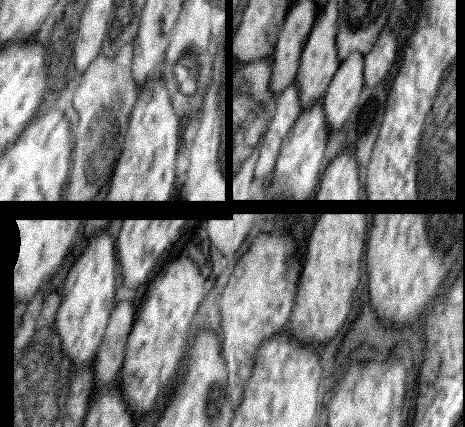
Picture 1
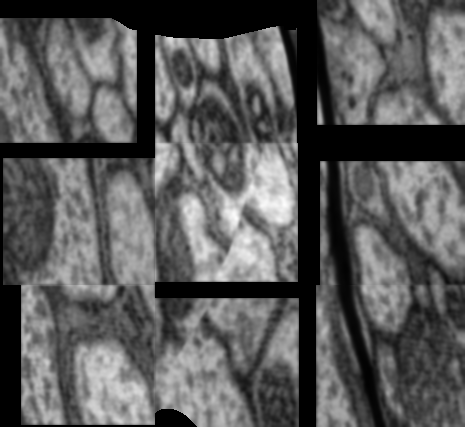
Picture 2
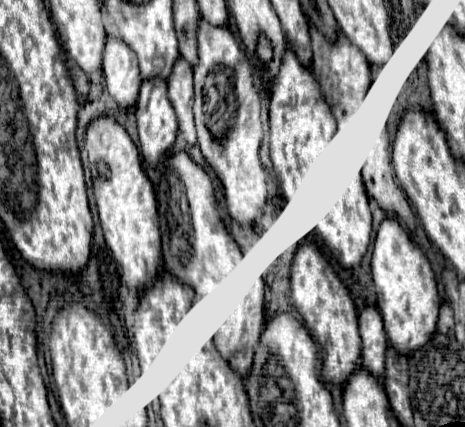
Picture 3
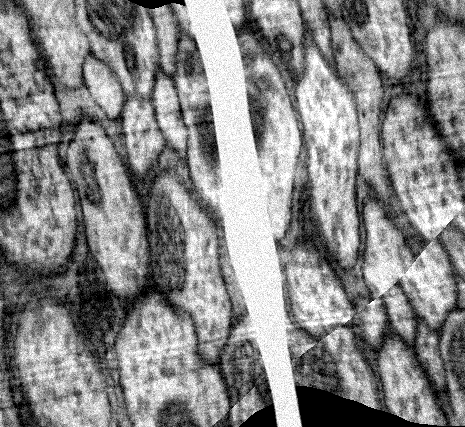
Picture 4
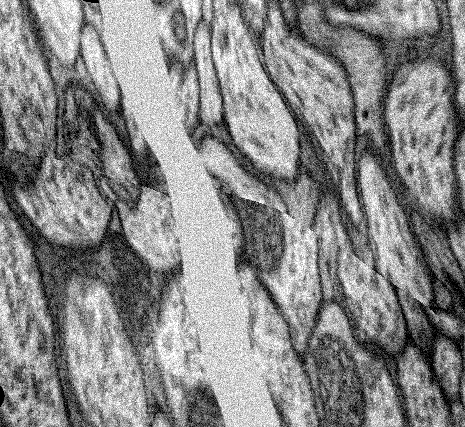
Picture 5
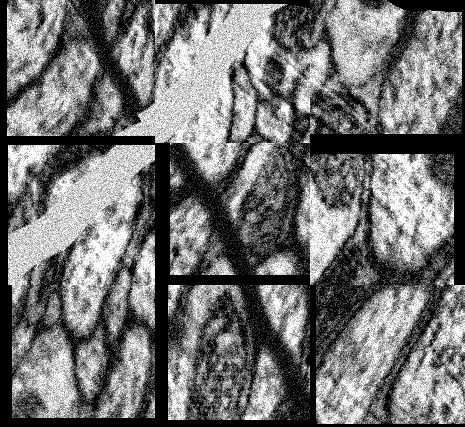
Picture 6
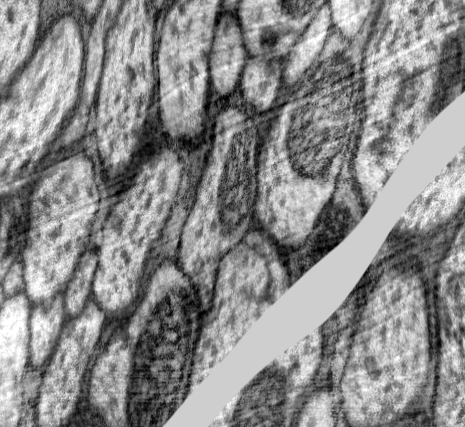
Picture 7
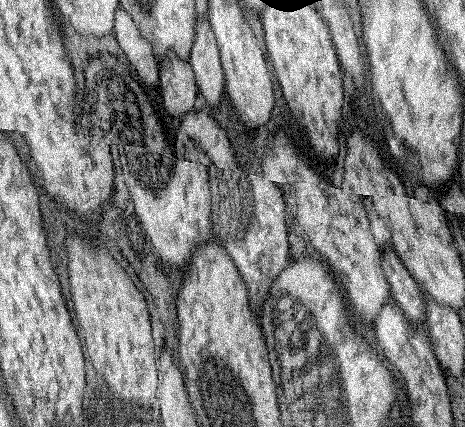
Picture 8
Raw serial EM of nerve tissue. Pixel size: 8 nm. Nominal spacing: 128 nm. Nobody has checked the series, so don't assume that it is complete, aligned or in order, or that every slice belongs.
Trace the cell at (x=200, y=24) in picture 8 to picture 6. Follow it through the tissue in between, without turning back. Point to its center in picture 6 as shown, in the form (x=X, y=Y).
(x=245, y=100)

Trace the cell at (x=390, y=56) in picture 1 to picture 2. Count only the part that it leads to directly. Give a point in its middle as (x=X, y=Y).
(x=69, y=79)

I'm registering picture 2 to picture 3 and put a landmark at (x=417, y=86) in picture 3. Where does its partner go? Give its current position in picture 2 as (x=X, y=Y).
(x=414, y=45)

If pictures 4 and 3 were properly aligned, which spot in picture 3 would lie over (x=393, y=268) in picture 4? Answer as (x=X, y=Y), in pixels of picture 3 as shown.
(x=412, y=271)

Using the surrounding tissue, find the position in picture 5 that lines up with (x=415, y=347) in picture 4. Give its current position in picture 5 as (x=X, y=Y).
(x=426, y=365)

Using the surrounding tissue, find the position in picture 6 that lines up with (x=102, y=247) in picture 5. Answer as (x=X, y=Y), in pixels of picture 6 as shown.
(x=368, y=274)

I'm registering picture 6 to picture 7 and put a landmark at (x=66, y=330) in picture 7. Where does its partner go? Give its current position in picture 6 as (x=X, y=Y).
(x=108, y=353)

